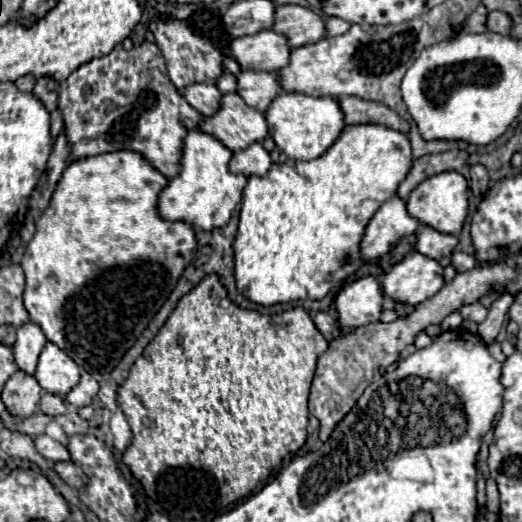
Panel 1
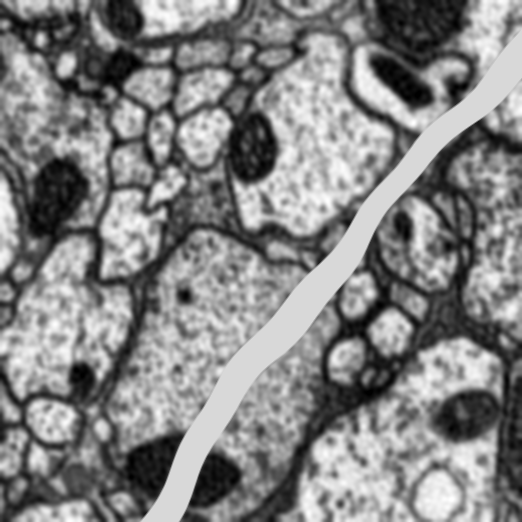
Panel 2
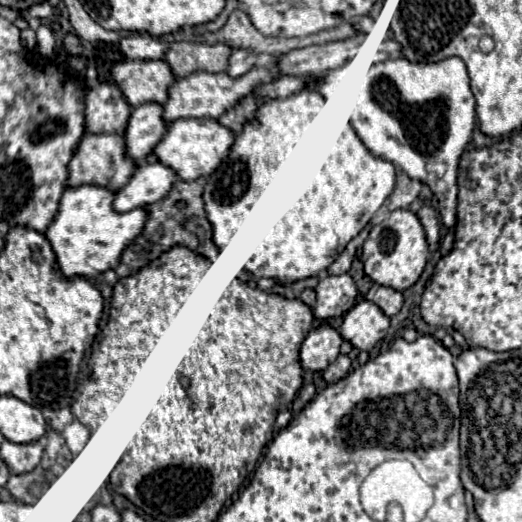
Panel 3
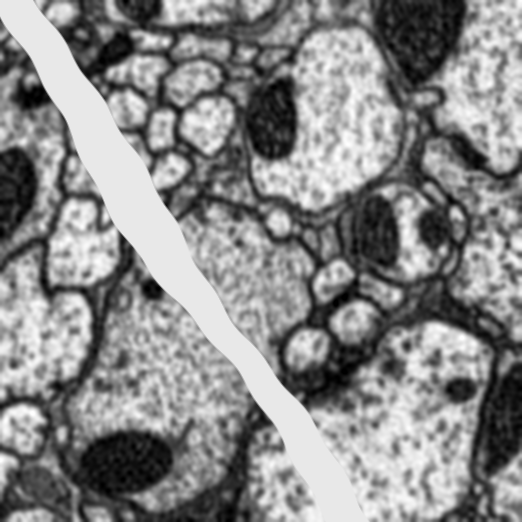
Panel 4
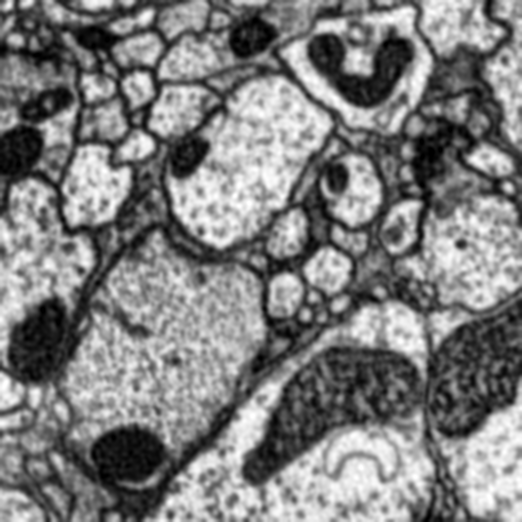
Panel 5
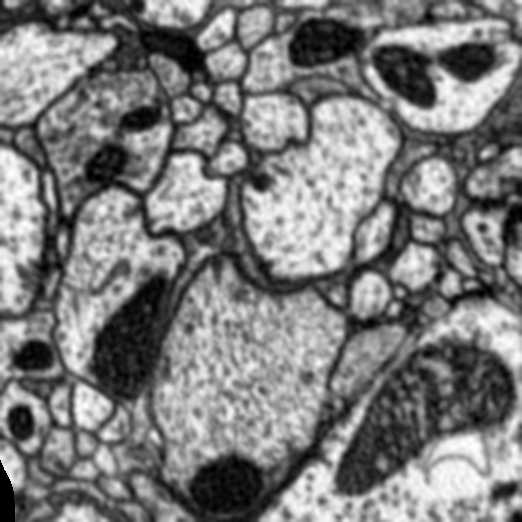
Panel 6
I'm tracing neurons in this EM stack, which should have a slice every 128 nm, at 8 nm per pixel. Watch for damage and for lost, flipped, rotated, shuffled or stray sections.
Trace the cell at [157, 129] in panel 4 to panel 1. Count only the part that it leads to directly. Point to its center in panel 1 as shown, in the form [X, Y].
[256, 90]

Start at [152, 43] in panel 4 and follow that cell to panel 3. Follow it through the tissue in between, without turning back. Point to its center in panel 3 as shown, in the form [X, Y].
[140, 47]

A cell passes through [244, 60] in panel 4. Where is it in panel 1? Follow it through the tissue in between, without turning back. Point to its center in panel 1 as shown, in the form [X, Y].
[335, 26]

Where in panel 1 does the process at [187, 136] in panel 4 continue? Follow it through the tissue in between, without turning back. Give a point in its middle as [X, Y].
[301, 127]

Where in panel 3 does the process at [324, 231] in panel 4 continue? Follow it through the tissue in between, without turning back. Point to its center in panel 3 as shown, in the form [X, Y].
[342, 266]

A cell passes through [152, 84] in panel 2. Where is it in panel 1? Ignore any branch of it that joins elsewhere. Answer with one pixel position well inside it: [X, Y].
[264, 52]

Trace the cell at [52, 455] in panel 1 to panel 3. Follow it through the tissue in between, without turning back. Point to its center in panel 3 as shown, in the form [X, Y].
[108, 519]

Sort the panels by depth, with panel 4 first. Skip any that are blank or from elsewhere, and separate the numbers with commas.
4, 2, 3, 5, 6, 1

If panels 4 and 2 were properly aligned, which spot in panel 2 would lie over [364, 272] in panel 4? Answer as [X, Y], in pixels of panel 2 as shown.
[388, 295]

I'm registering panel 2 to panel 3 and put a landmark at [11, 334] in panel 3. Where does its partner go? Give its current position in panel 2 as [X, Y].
[49, 322]

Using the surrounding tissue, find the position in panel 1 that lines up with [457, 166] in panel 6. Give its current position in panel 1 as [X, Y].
[472, 190]

